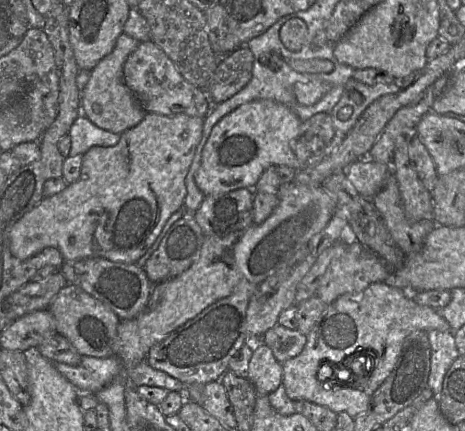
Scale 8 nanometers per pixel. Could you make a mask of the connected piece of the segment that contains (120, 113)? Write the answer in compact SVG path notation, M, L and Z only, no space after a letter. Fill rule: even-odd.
M122 32L118 36L113 50L90 70L88 82L81 90L82 114L99 128L112 133L121 134L136 126L147 113L126 86L123 77L124 63L138 44L136 39Z

